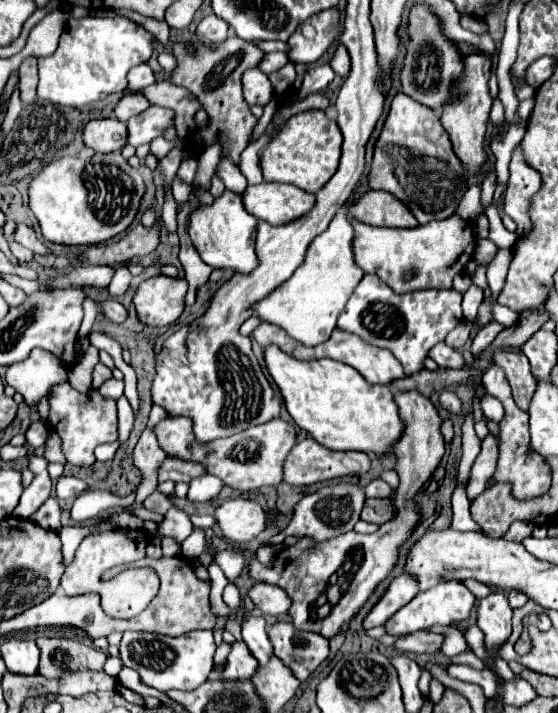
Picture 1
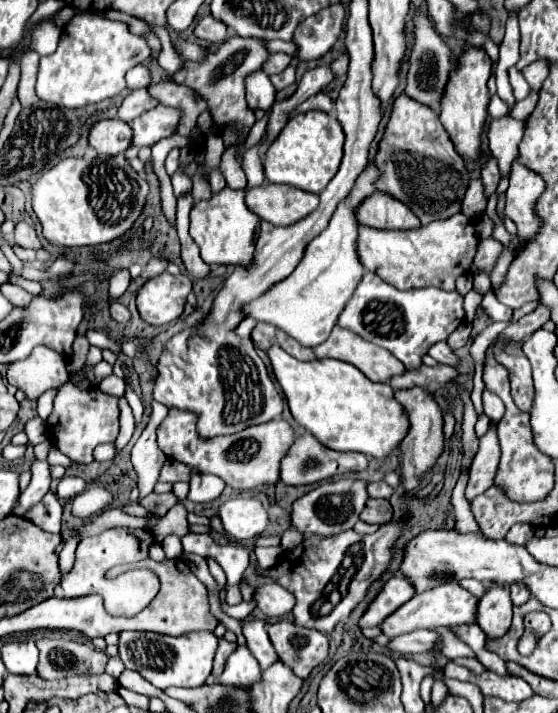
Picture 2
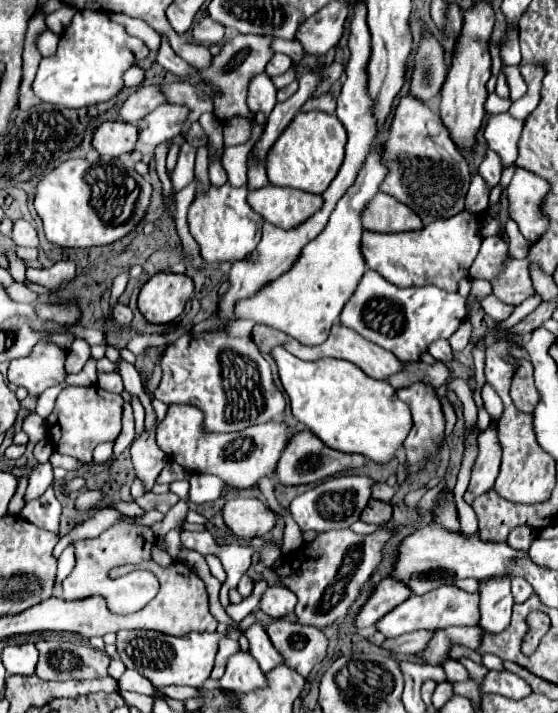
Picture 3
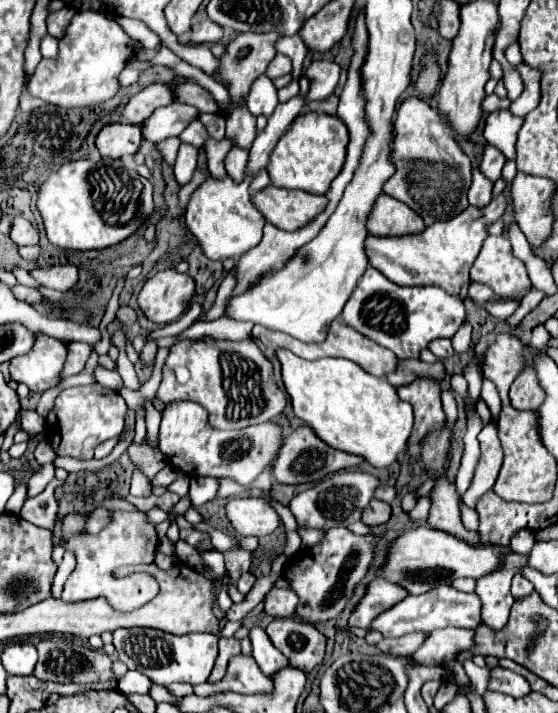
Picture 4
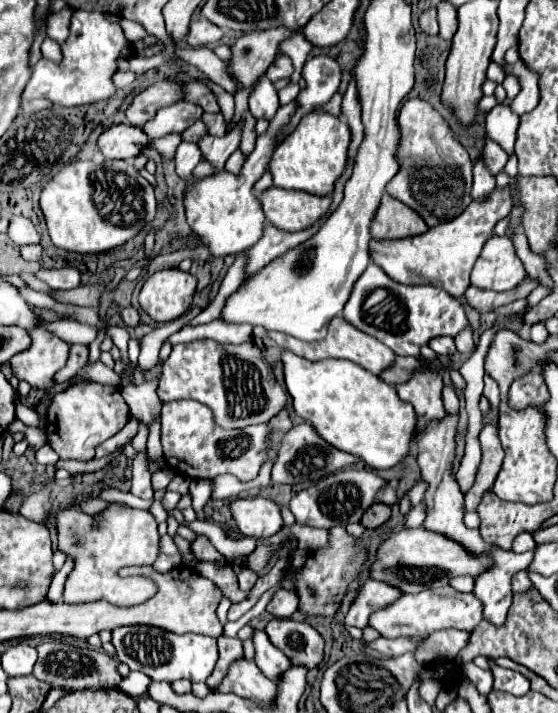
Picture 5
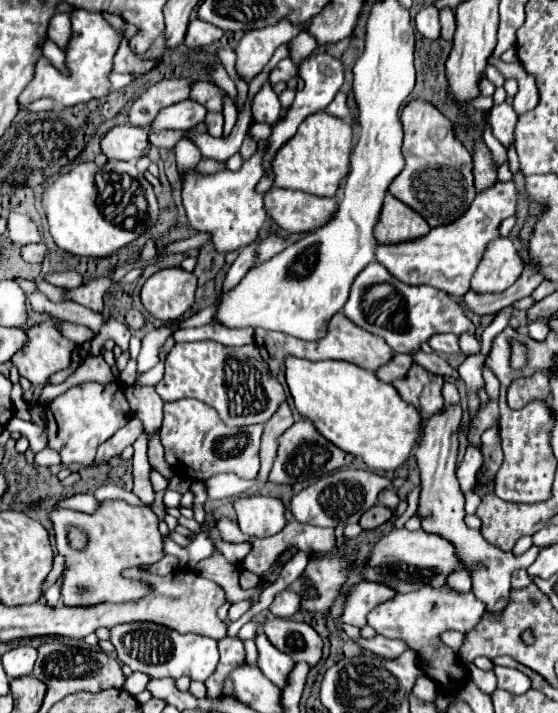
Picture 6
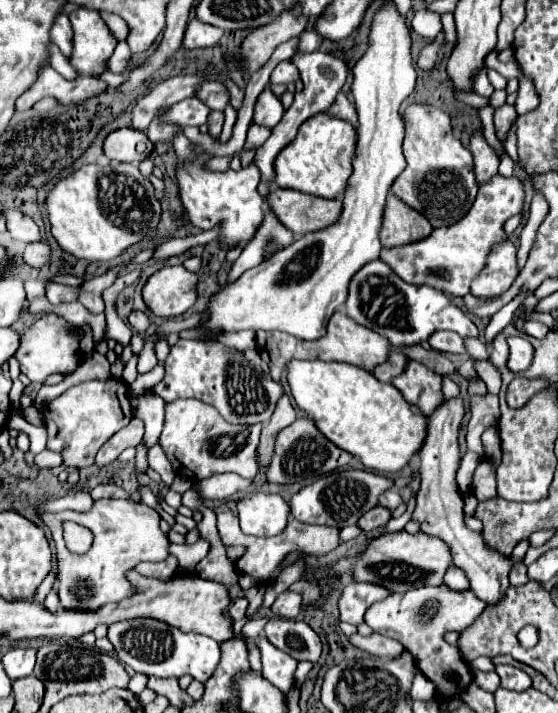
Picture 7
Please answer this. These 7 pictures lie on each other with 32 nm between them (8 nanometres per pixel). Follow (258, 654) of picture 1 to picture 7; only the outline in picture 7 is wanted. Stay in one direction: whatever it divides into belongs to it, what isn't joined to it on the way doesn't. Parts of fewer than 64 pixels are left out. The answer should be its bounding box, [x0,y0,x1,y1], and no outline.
[258,636,296,692]

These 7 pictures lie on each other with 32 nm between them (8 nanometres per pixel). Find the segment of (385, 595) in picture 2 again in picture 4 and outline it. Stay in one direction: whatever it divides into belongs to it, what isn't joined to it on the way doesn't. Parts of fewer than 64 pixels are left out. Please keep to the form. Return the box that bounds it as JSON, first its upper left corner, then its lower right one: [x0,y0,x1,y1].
[350,580,408,628]

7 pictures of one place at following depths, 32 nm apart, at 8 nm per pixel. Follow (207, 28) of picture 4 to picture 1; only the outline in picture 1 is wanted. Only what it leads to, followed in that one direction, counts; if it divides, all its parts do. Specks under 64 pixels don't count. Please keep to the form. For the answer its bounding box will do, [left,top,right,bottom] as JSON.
[196,16,228,44]

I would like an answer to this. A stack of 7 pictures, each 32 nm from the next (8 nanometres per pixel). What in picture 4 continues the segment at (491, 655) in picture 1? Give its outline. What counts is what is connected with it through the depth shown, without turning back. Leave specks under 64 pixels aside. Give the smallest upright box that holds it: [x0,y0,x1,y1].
[476,554,528,630]

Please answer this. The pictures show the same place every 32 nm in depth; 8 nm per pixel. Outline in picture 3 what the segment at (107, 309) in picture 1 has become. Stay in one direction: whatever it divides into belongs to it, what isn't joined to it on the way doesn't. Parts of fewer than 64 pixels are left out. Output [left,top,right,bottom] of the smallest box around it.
[112,304,132,326]

